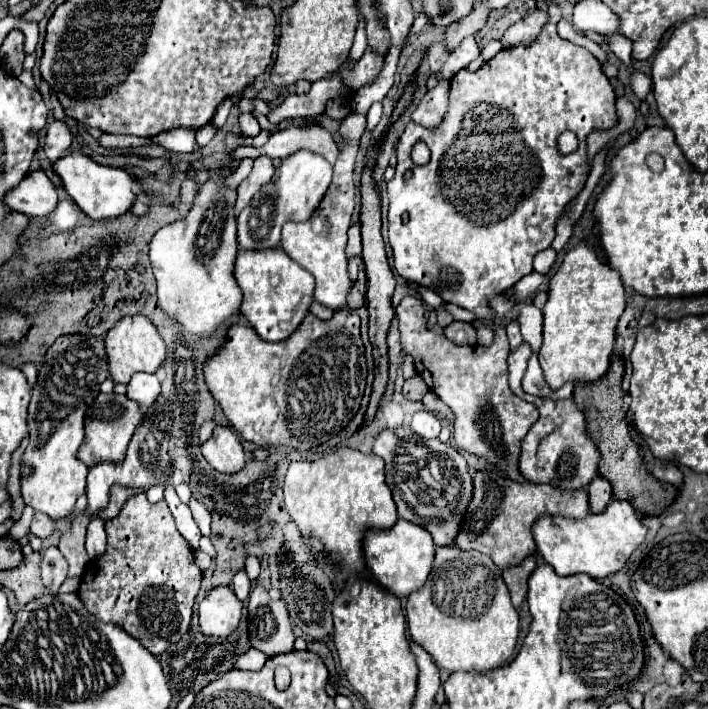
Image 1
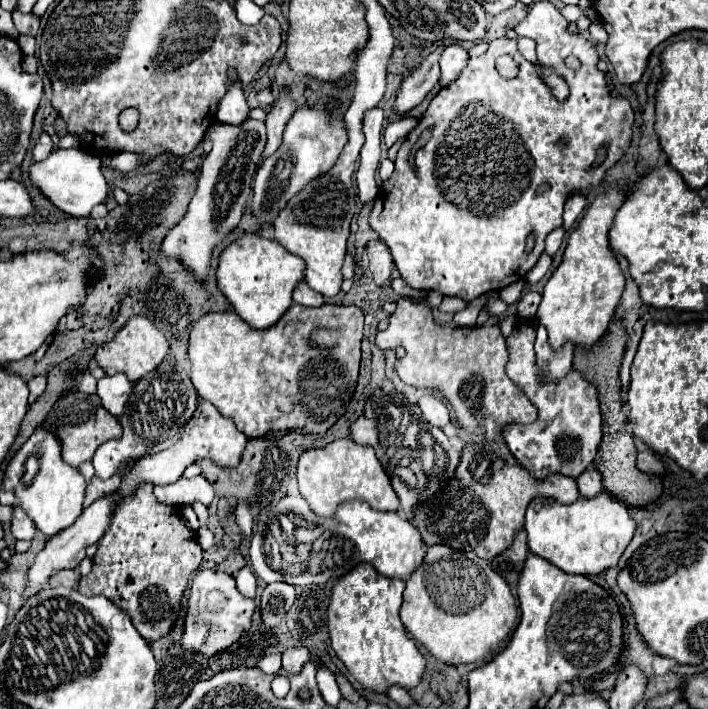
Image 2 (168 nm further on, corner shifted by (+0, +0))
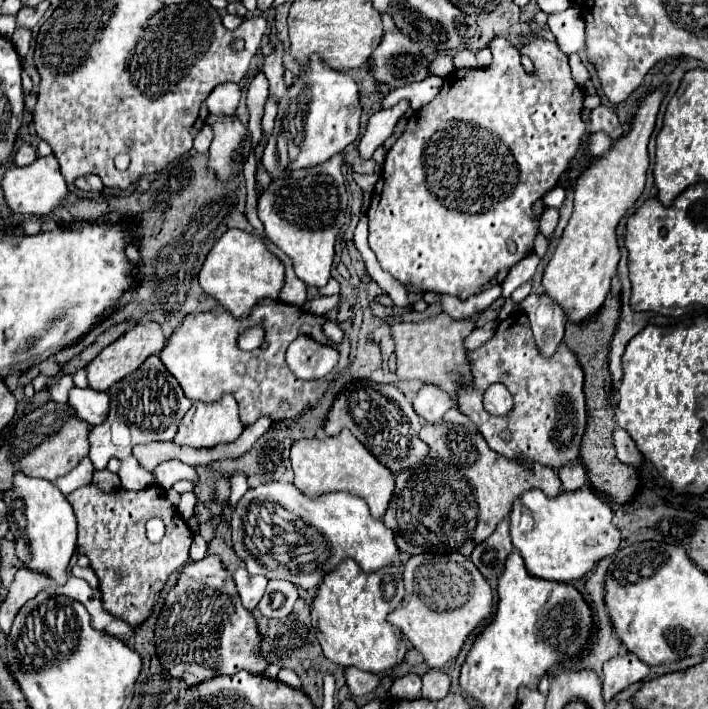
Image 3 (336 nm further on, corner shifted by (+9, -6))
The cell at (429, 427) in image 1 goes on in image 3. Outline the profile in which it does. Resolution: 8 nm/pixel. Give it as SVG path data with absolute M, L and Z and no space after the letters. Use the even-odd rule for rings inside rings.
M423 384L423 388L417 392L417 396L413 400L413 408L425 424L439 424L441 416L451 406L453 406L451 400L445 398L445 394L433 384Z

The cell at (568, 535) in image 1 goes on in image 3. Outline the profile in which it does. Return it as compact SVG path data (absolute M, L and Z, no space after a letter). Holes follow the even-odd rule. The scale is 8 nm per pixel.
M589 486L579 492L561 492L557 498L547 498L541 490L527 490L513 504L509 516L511 540L533 576L571 582L587 576L597 562L619 550L621 532L611 518L611 502Z

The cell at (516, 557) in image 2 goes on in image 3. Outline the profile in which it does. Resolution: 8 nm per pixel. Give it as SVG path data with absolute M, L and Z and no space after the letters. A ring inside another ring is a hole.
M503 520L497 526L497 530L493 532L493 536L489 536L489 540L481 542L479 548L473 550L471 562L481 570L481 574L487 578L487 582L495 588L497 578L503 574L505 560L511 552L513 552L513 544L511 544L511 536L509 536L509 522Z

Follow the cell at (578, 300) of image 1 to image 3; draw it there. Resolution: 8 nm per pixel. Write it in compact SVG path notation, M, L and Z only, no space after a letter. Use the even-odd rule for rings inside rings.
M665 88L651 92L639 106L631 130L611 146L601 158L597 158L577 180L573 214L563 230L557 250L543 274L545 294L563 310L569 322L583 322L597 314L603 306L611 278L615 276L619 264L619 244L615 228L623 214L637 202L645 188L645 174L649 168L647 142L655 126L655 116L659 104L665 96Z

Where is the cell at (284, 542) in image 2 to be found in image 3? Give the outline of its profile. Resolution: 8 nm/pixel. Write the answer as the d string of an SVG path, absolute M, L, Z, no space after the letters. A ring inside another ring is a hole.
M267 482L257 488L247 490L247 494L237 502L233 508L231 518L231 532L233 532L233 550L237 556L245 562L245 568L253 576L265 576L273 580L287 580L303 590L317 588L327 572L333 572L345 558L353 558L361 570L365 572L377 572L385 566L401 568L403 562L399 558L401 550L395 544L395 534L389 530L383 520L377 520L369 514L369 508L365 500L357 496L349 496L347 492L333 492L329 496L321 496L319 500L309 500L309 496L301 496L293 484L281 484L281 482ZM271 526L269 532L257 534L257 528Z

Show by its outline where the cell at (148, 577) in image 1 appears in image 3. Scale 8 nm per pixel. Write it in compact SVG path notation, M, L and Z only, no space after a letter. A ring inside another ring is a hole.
M89 484L71 492L67 500L75 508L79 524L77 552L89 558L91 568L99 578L103 608L113 618L127 622L131 628L139 628L151 616L169 576L191 562L189 548L193 532L183 516L167 502L165 492L159 486L147 486L139 492L119 488L105 494ZM155 516L167 526L159 544L151 544L145 536L145 524Z

